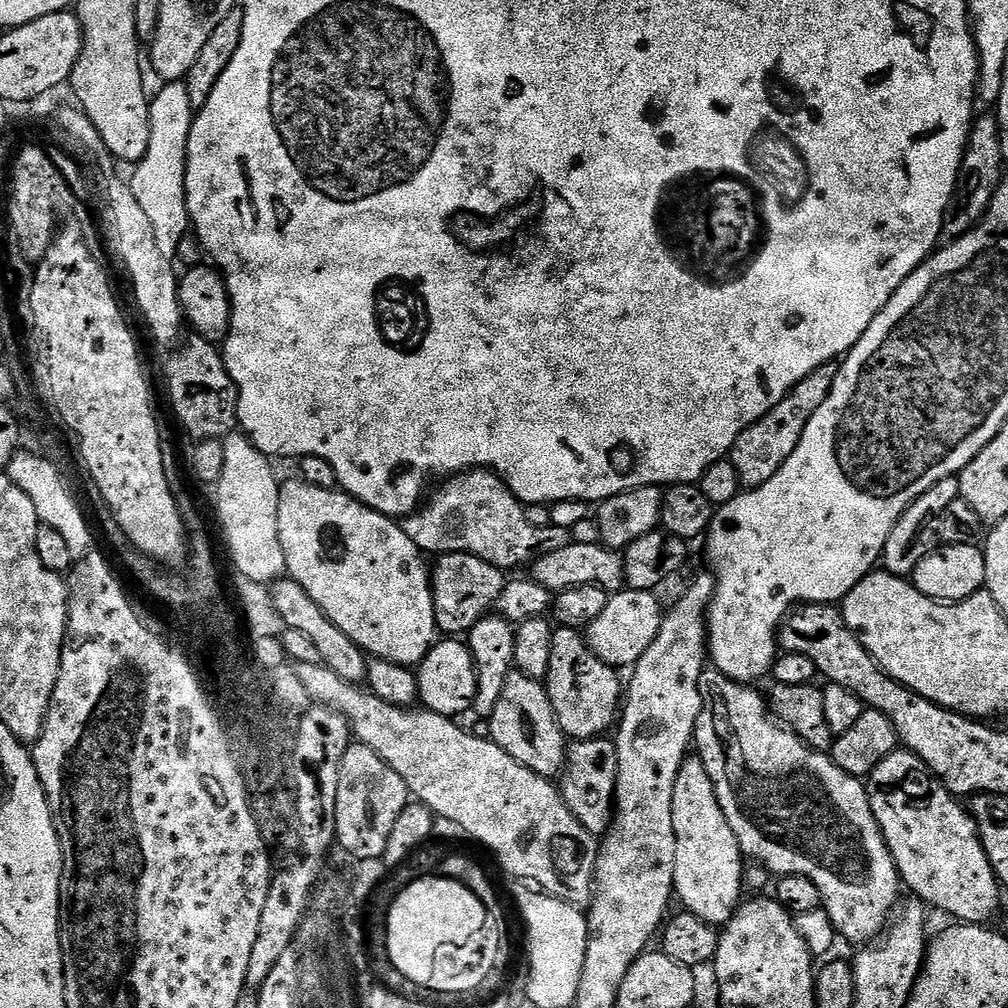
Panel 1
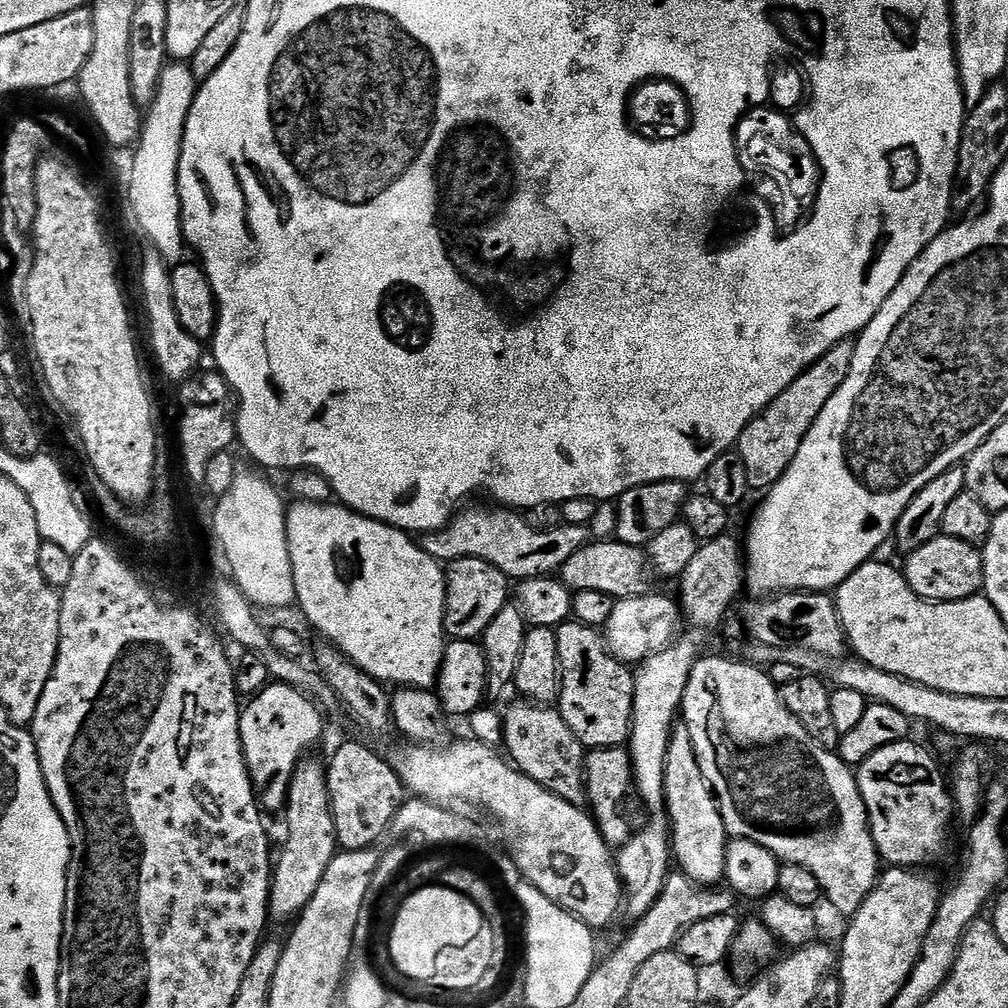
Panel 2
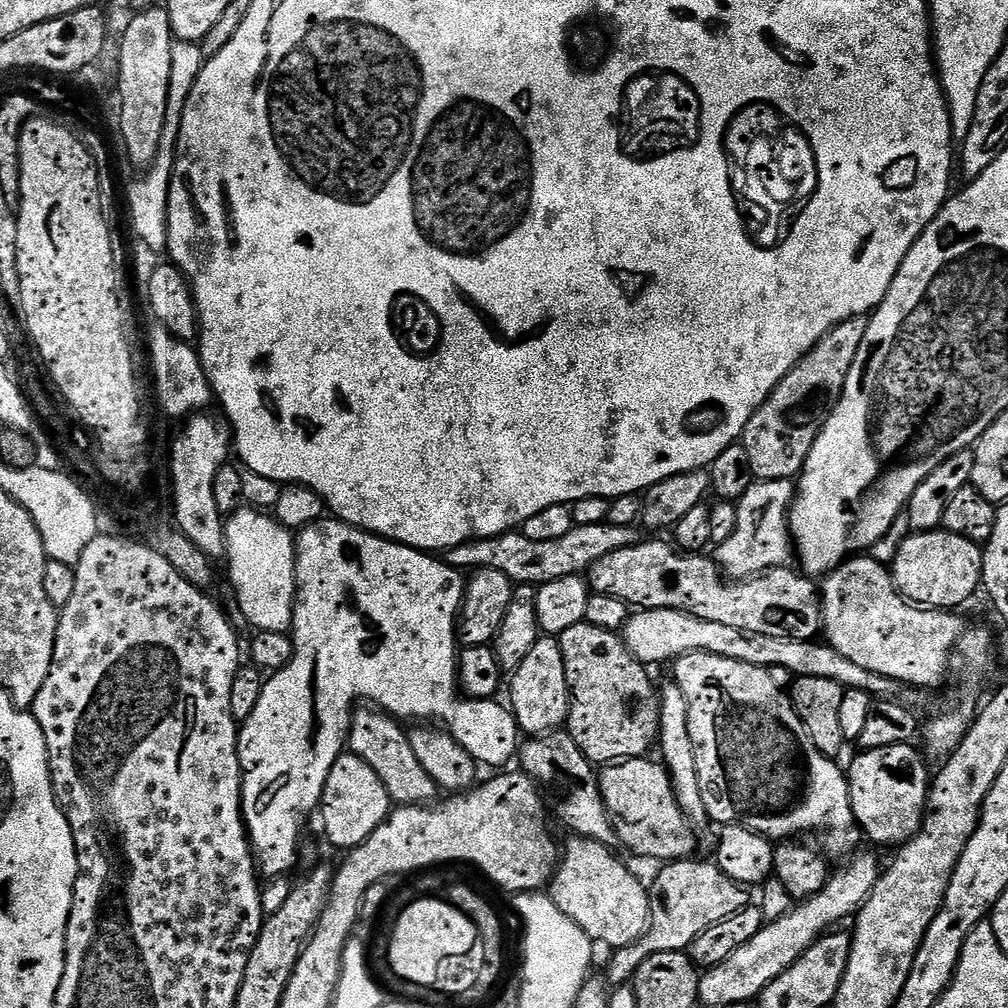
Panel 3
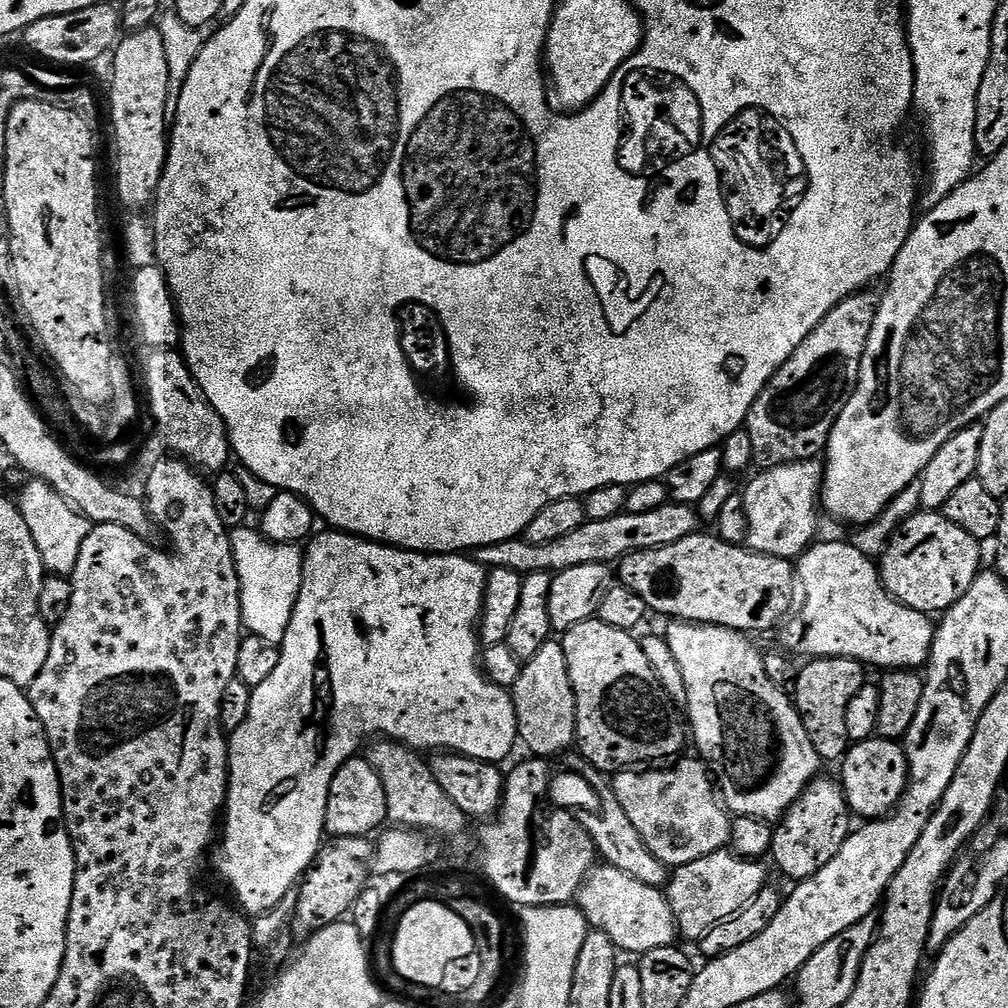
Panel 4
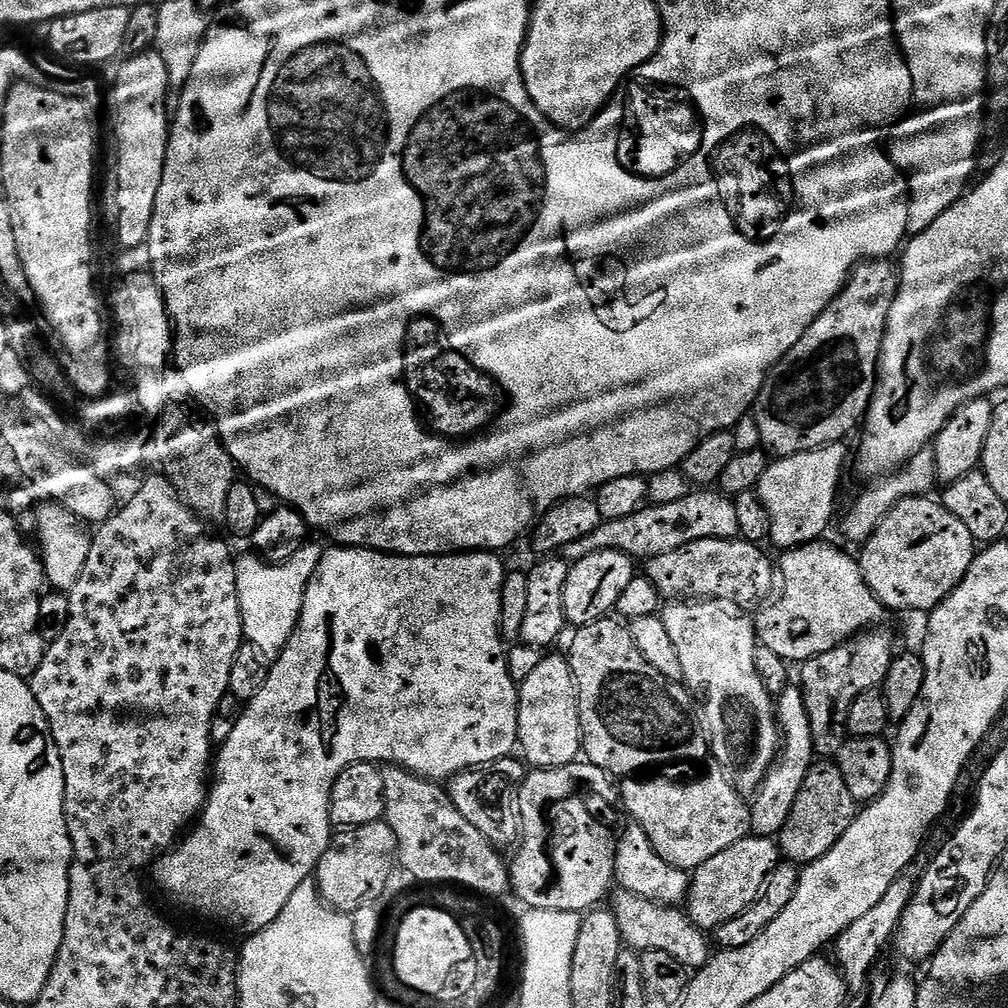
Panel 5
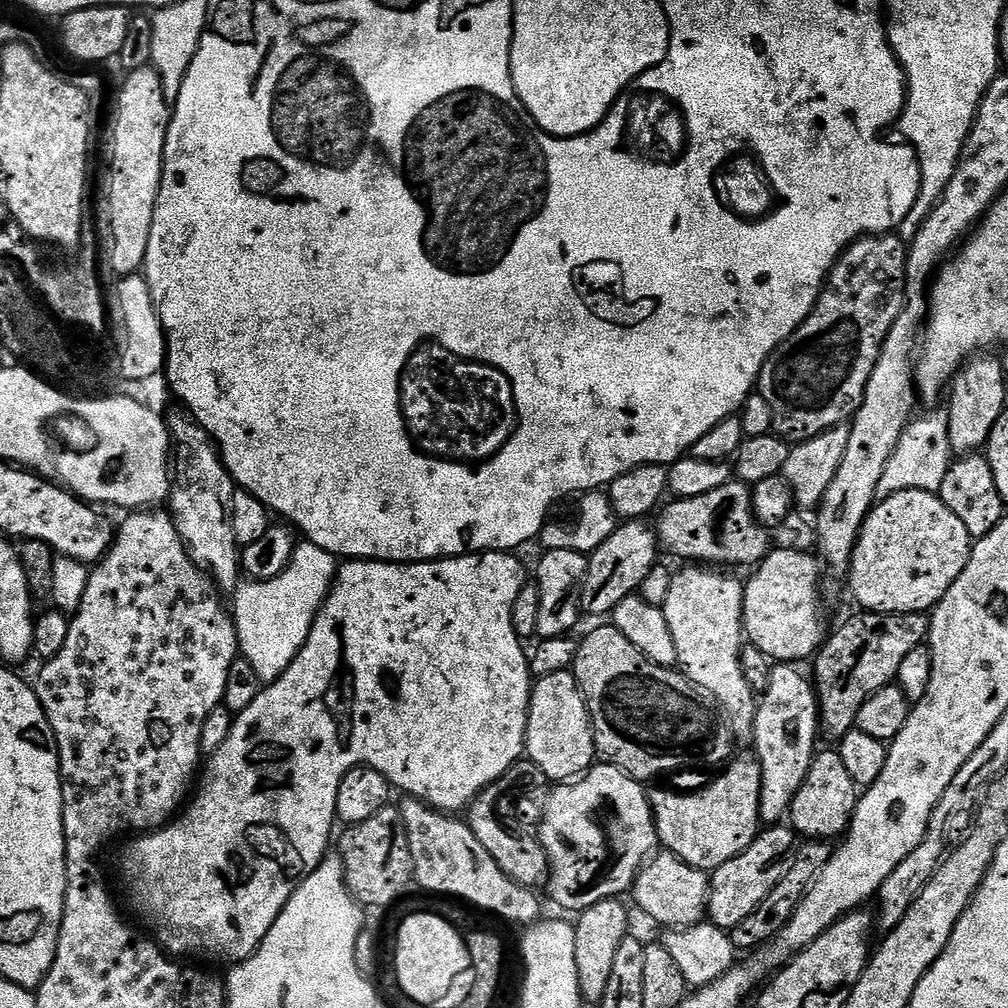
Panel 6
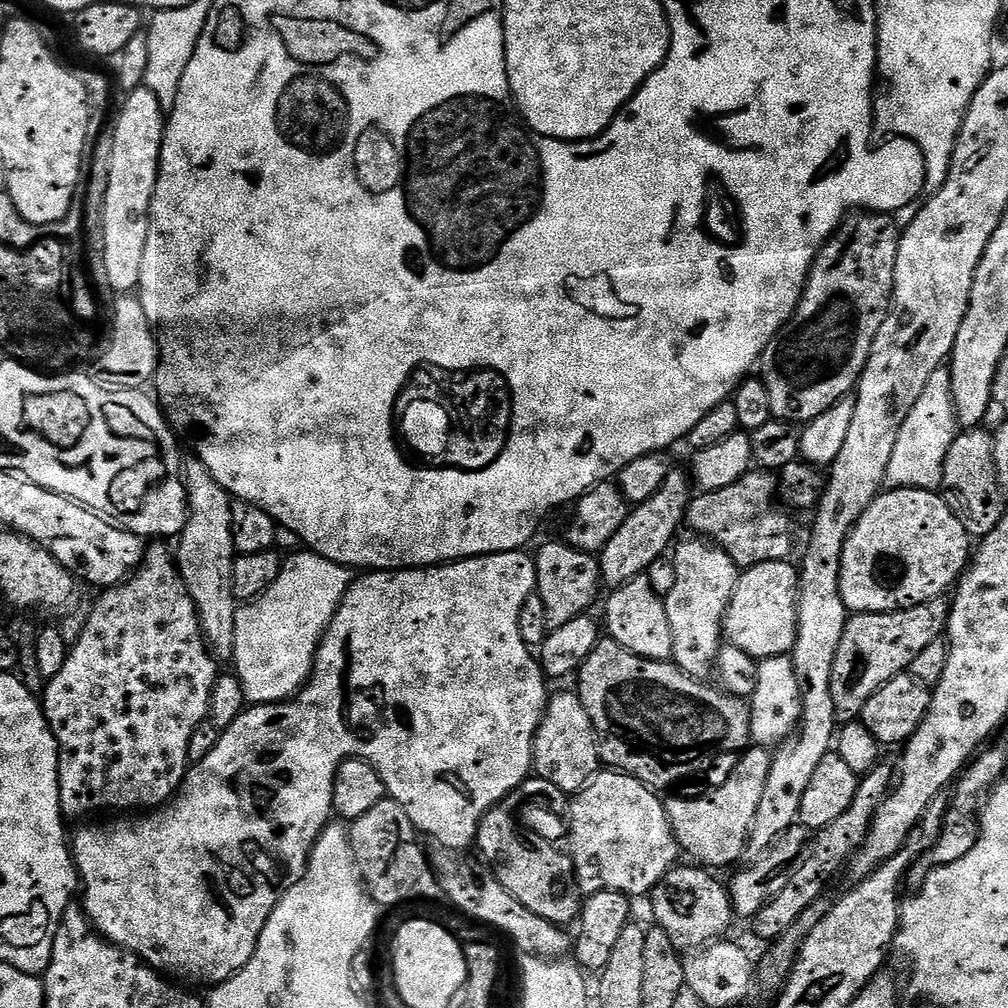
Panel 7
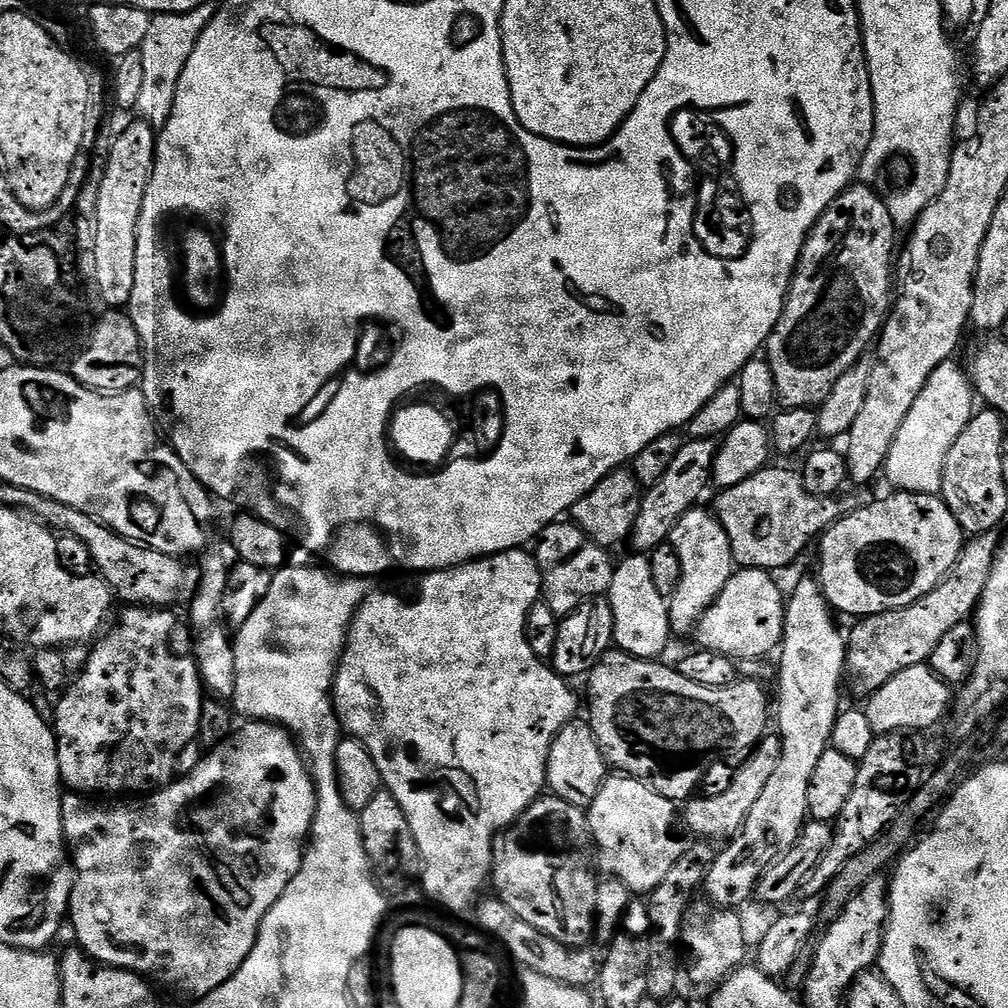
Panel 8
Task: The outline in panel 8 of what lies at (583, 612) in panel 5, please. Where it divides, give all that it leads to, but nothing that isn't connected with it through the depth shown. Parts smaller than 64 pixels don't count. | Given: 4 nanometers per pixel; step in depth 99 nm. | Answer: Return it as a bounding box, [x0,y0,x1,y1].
[630,439,717,554]

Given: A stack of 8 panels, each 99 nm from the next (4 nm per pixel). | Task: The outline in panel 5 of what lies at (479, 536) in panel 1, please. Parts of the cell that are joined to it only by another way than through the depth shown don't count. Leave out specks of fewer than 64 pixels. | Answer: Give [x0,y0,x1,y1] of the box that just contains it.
[562,490,739,562]

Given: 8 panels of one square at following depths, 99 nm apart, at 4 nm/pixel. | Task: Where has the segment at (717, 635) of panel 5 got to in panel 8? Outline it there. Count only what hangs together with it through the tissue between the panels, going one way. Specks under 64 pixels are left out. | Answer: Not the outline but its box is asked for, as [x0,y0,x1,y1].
[668,506,737,637]

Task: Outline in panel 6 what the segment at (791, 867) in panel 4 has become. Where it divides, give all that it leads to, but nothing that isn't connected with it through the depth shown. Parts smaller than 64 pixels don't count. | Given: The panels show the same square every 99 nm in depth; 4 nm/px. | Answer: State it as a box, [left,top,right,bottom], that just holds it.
[790,751,858,842]

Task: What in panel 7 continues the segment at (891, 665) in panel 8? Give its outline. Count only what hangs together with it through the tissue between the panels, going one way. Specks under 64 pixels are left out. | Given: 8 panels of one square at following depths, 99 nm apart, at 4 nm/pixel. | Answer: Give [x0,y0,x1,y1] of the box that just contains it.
[830,598,949,721]

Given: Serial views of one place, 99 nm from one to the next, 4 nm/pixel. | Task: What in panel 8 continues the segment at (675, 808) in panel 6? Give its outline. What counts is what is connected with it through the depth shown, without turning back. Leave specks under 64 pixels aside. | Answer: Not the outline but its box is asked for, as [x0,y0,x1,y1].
[682,735,782,842]

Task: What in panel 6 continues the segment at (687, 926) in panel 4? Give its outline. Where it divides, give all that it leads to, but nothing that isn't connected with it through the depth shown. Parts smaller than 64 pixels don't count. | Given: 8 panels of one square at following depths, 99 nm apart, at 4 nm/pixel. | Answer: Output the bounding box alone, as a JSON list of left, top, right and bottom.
[707,826,798,930]

